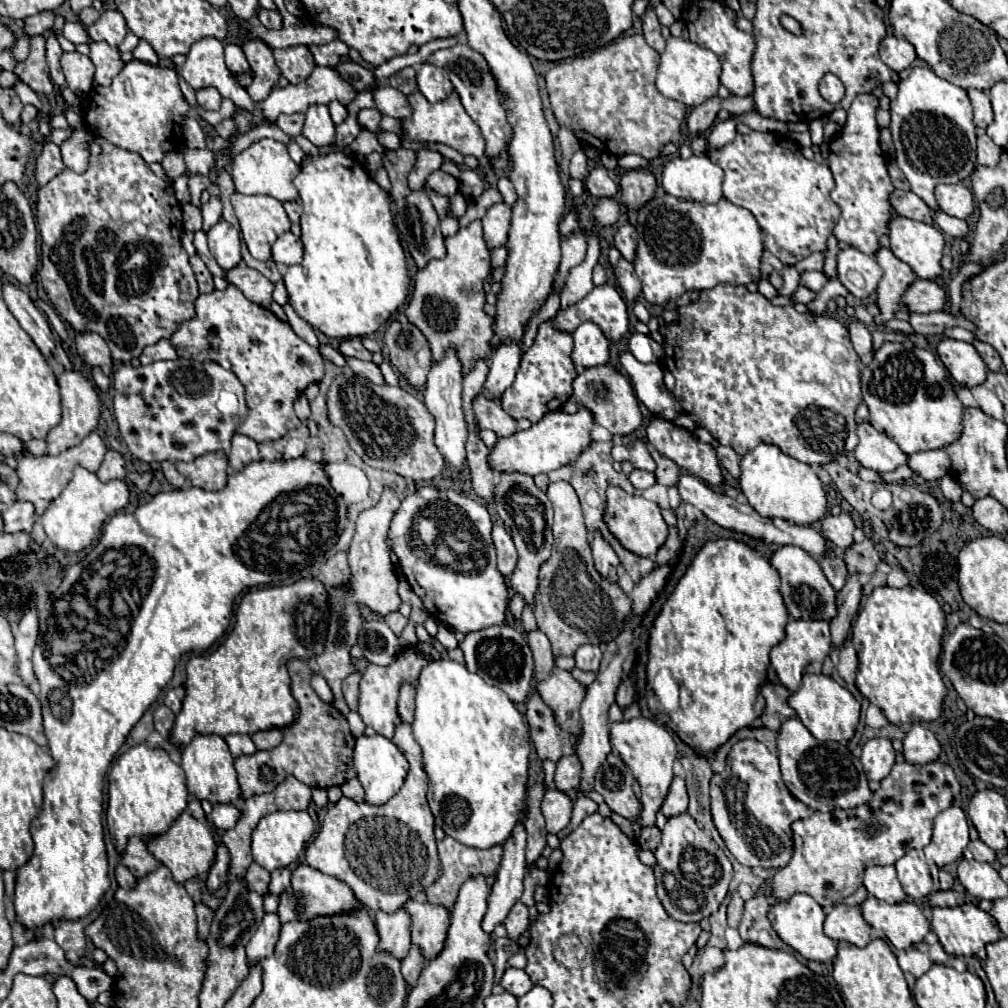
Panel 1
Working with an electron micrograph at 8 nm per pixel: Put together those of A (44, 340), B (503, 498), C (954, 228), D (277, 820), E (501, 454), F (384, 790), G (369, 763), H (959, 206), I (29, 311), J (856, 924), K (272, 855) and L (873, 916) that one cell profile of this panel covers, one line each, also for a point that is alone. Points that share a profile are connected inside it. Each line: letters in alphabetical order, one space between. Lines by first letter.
A I
B
C
D K
E
F G
H
J
L

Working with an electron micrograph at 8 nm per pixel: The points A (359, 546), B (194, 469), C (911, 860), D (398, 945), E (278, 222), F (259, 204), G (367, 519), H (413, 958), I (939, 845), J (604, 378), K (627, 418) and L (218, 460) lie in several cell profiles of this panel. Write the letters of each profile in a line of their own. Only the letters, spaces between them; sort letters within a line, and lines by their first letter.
A G
B L
C
D
E F
H
I
J K

